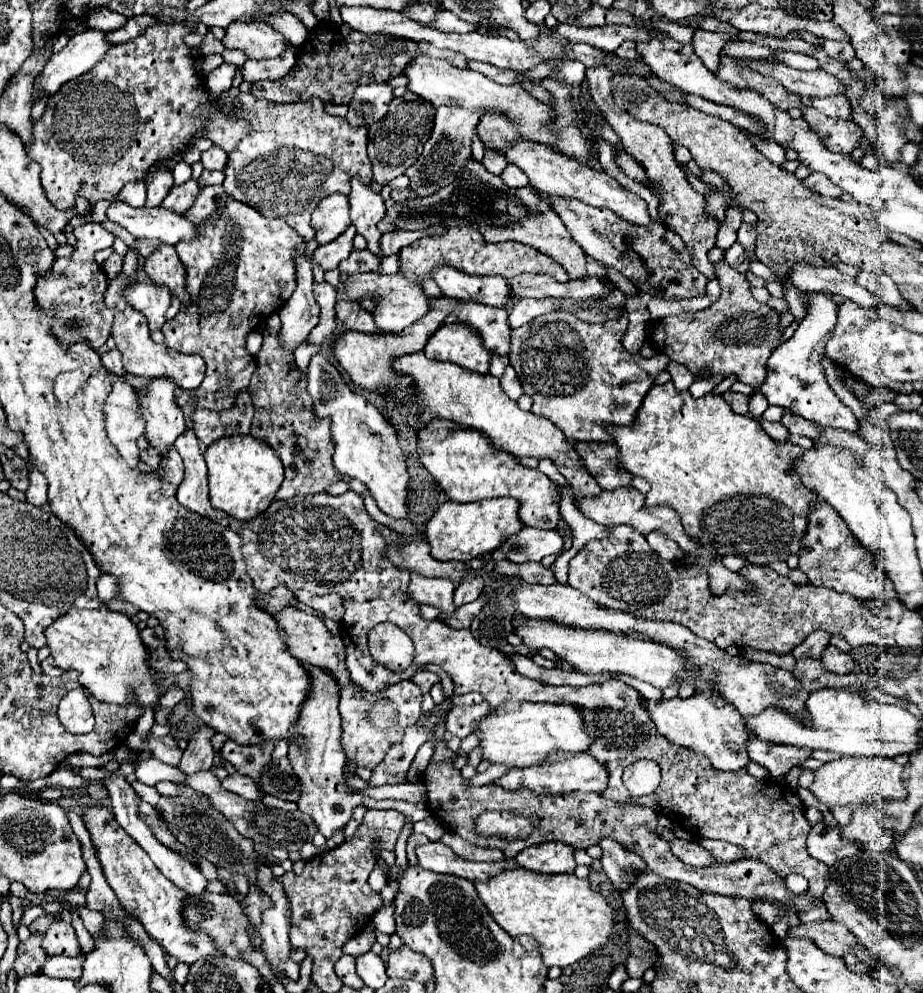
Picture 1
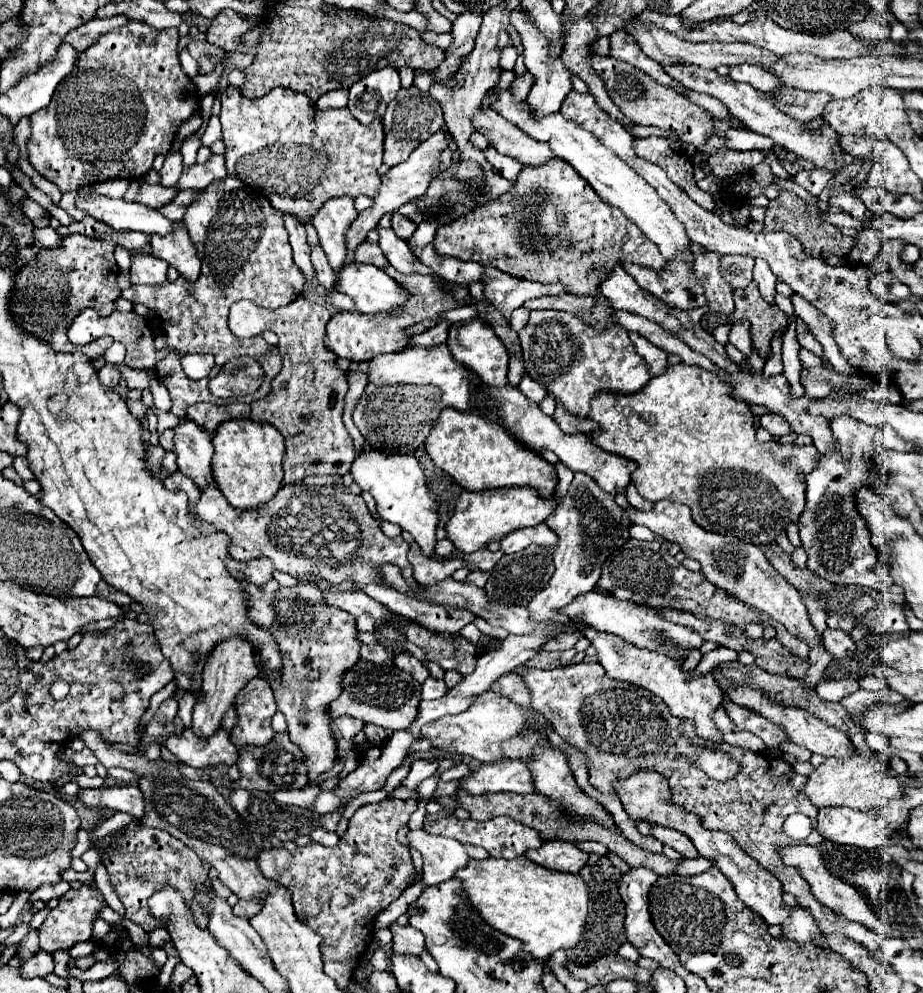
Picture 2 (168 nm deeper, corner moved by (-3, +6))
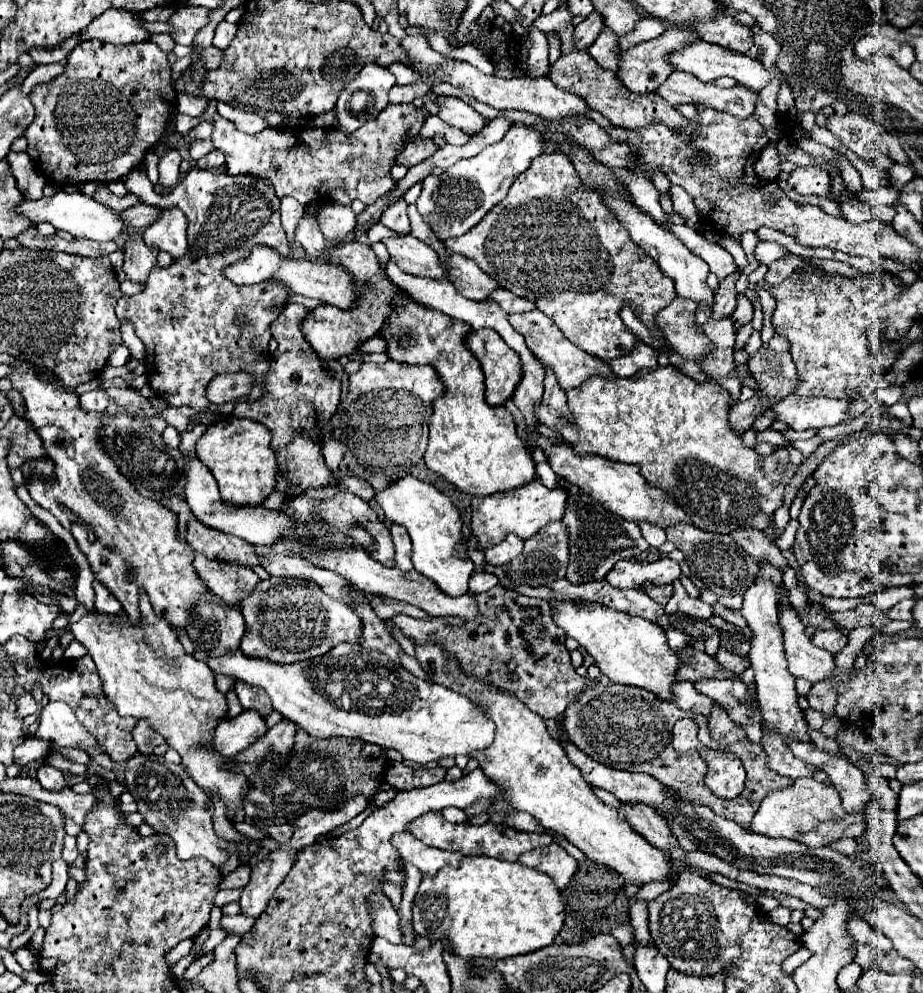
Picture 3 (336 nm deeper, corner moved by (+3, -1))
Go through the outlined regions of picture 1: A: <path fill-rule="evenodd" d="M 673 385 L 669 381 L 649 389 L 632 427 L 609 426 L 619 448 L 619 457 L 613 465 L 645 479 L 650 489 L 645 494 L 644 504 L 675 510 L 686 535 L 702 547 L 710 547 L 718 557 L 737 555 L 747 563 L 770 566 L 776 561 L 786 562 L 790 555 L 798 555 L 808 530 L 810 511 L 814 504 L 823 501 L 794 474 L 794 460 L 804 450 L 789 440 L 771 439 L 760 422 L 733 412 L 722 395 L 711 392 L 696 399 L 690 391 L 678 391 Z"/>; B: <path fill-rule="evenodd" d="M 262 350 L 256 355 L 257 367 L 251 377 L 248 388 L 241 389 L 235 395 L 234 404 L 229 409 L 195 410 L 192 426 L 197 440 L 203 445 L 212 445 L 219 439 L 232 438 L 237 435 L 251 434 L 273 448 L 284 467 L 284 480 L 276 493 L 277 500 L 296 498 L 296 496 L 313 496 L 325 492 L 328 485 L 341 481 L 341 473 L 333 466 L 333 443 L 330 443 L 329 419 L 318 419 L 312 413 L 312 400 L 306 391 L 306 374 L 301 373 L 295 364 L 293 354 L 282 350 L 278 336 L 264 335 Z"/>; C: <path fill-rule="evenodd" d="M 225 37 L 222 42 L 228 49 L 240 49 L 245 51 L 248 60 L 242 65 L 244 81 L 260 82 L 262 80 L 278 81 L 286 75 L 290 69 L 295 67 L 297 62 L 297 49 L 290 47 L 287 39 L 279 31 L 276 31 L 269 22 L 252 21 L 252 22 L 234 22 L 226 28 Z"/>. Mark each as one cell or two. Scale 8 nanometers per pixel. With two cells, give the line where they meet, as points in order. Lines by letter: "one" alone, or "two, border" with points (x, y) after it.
A: one
B: two, border (248, 388), (253, 407), (250, 433)
C: two, border (289, 46), (282, 57), (248, 60)

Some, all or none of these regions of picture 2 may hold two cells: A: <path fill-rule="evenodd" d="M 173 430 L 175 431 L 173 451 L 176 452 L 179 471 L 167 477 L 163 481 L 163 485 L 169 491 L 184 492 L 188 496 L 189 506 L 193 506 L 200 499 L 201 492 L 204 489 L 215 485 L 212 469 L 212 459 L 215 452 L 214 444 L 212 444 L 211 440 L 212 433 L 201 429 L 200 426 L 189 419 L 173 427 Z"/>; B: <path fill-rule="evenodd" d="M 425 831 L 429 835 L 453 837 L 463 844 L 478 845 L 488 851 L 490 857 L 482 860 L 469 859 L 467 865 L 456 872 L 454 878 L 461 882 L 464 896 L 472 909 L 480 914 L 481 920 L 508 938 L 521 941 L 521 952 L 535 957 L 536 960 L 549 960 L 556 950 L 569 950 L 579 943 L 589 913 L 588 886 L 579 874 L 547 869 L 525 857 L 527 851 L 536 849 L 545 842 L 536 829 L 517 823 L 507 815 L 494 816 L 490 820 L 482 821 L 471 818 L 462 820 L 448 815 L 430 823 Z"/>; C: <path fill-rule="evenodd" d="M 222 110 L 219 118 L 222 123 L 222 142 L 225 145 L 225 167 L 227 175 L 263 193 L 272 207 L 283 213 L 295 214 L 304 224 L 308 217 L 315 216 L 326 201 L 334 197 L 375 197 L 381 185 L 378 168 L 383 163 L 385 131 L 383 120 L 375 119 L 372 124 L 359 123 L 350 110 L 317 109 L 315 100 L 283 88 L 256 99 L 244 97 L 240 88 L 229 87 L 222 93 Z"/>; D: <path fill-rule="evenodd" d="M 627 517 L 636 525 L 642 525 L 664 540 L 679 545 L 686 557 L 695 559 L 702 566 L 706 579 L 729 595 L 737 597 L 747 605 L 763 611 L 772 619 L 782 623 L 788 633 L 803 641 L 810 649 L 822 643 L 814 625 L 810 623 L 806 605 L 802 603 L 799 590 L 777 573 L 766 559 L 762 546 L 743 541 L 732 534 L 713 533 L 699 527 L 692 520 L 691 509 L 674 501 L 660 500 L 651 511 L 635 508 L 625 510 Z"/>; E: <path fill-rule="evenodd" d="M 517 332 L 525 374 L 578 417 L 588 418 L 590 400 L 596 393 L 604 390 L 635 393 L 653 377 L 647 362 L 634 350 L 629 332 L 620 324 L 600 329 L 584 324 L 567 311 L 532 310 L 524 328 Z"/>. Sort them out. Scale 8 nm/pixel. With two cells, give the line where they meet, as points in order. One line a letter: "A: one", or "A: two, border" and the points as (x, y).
A: two, border (179, 469), (190, 479), (201, 491)
B: two, border (524, 855), (509, 859), (490, 856)
C: one
D: one
E: one

